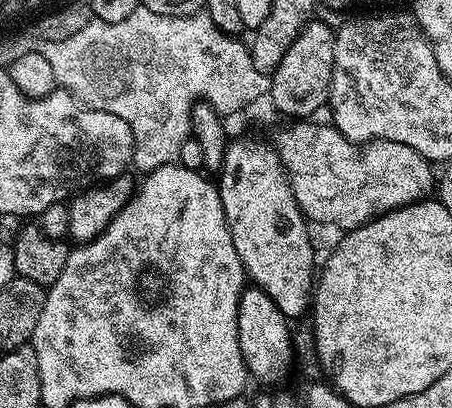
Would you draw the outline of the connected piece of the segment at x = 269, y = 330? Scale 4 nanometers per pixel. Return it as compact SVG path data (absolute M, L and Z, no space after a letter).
M250 285L243 290L236 313L236 329L240 353L246 362L247 372L262 383L278 383L290 371L294 347L290 344L290 327L287 317L276 309L276 301L259 287Z

